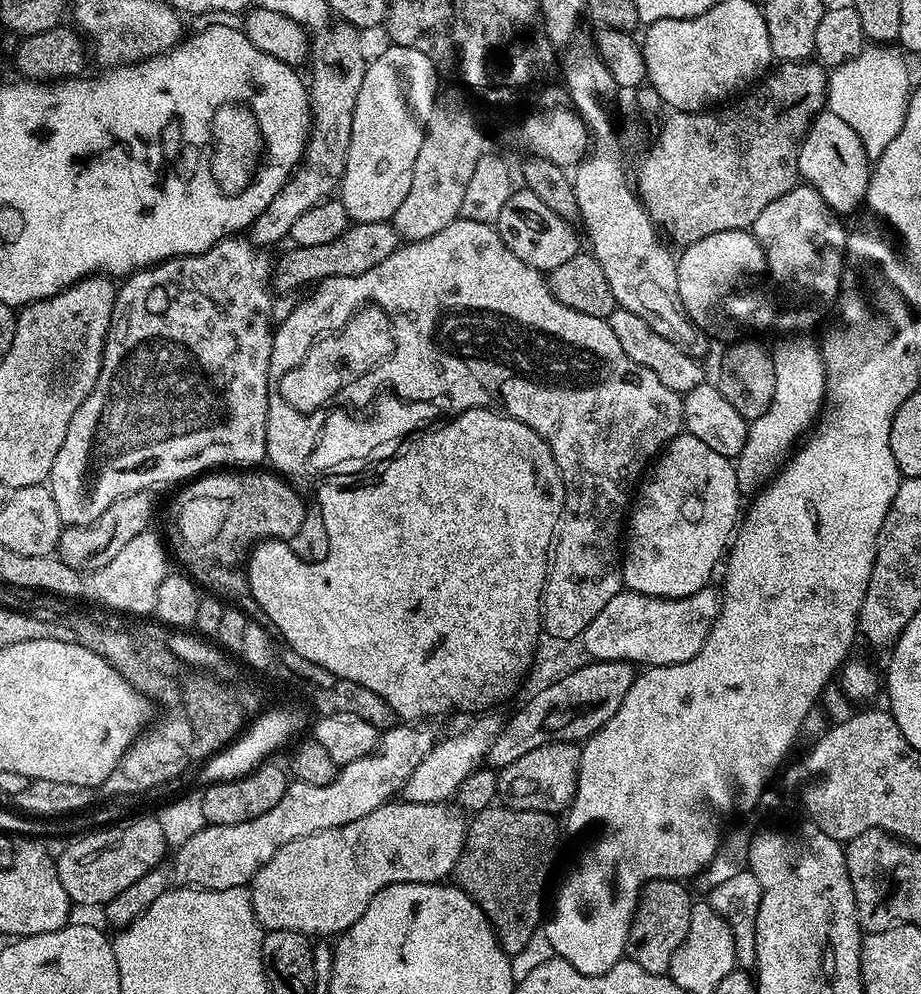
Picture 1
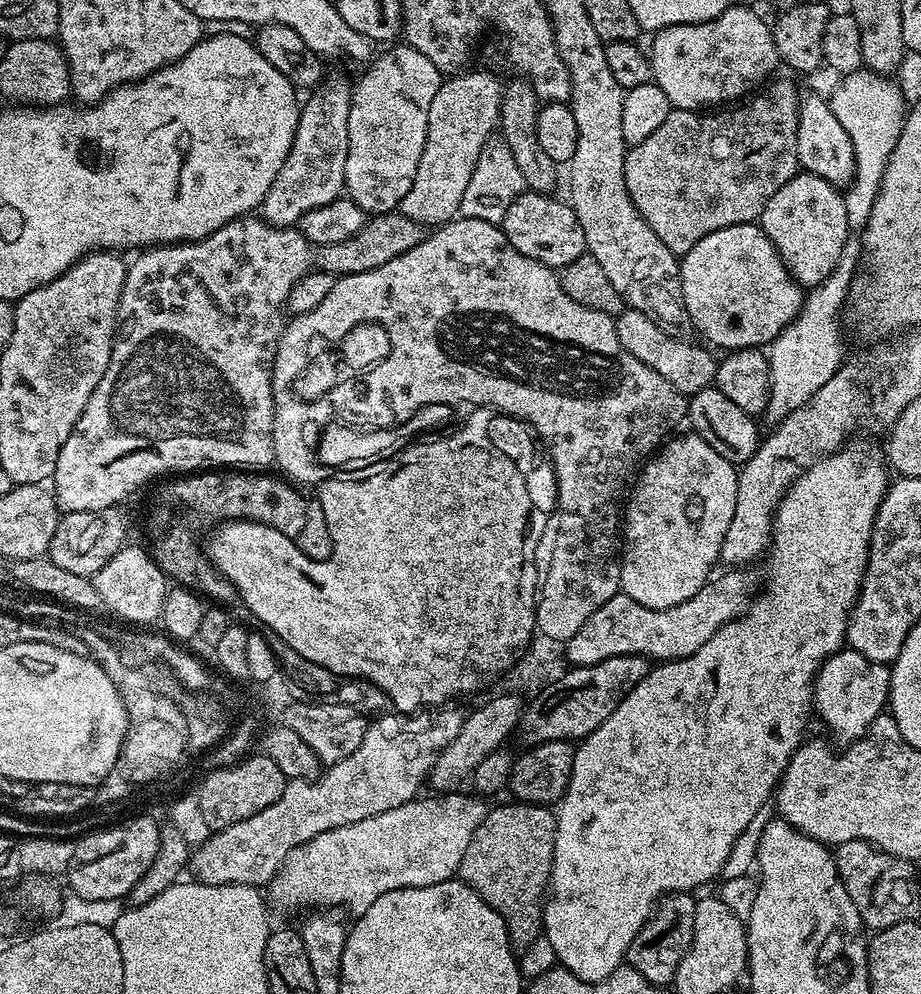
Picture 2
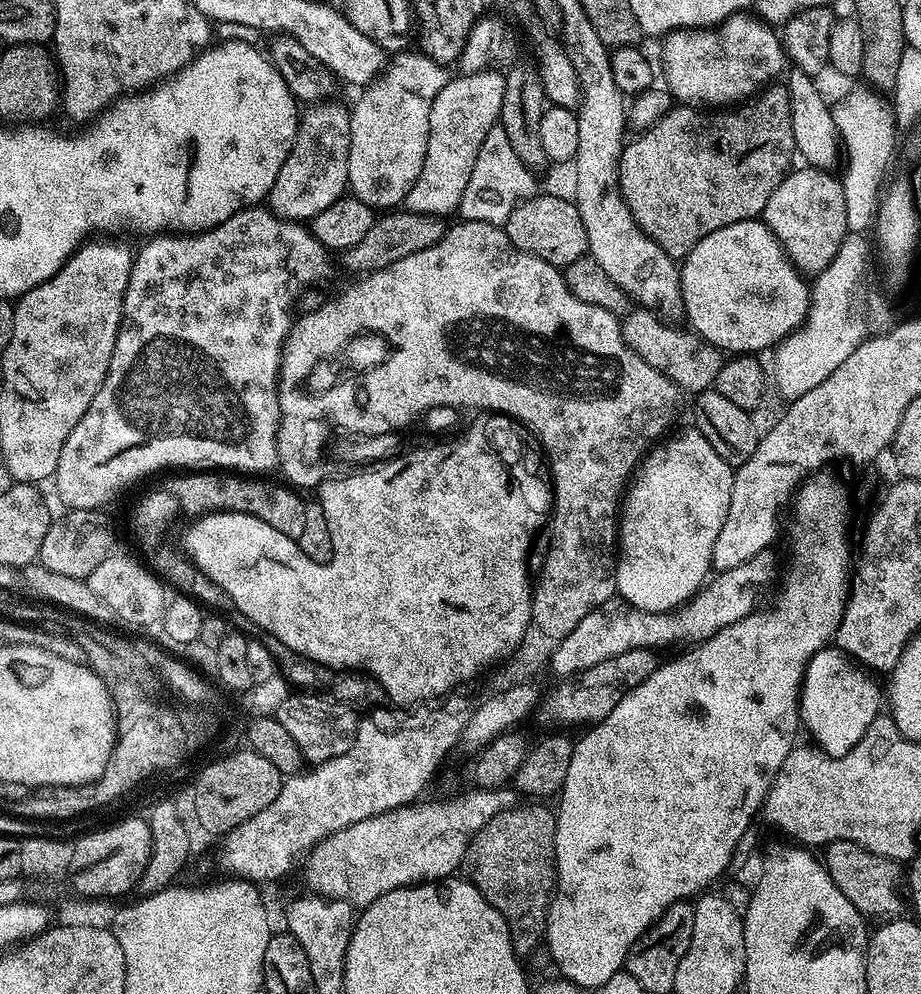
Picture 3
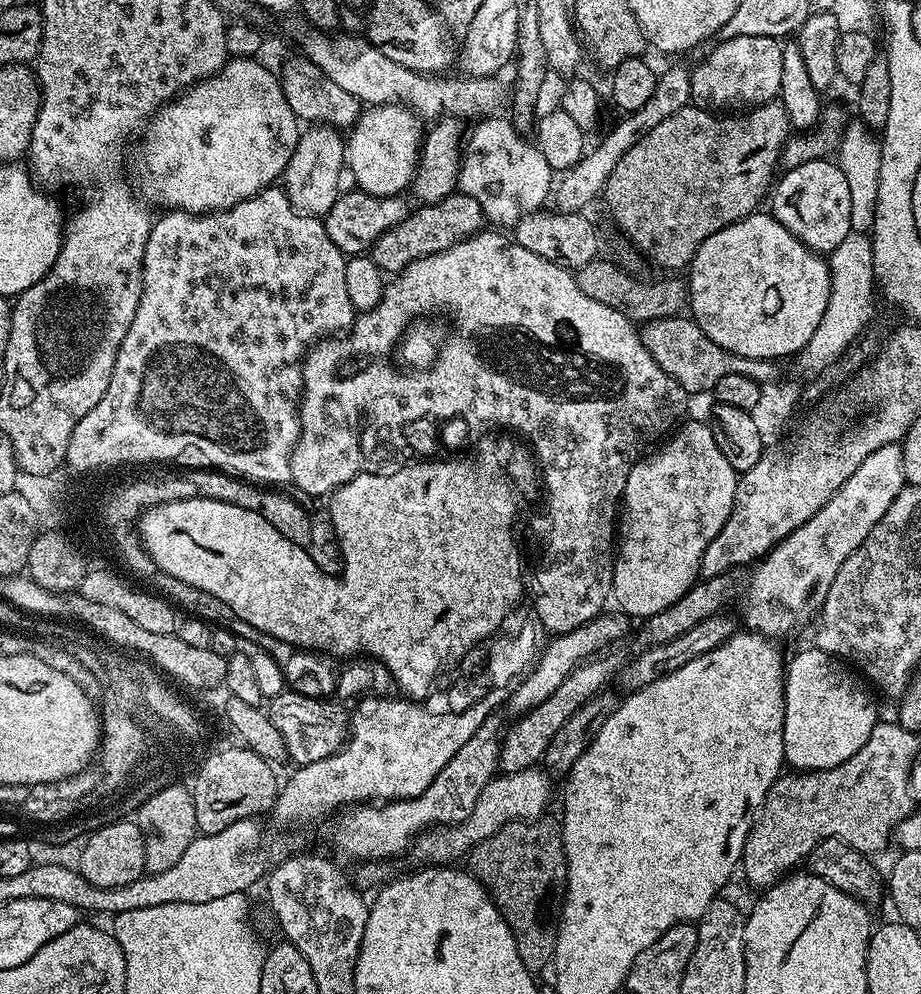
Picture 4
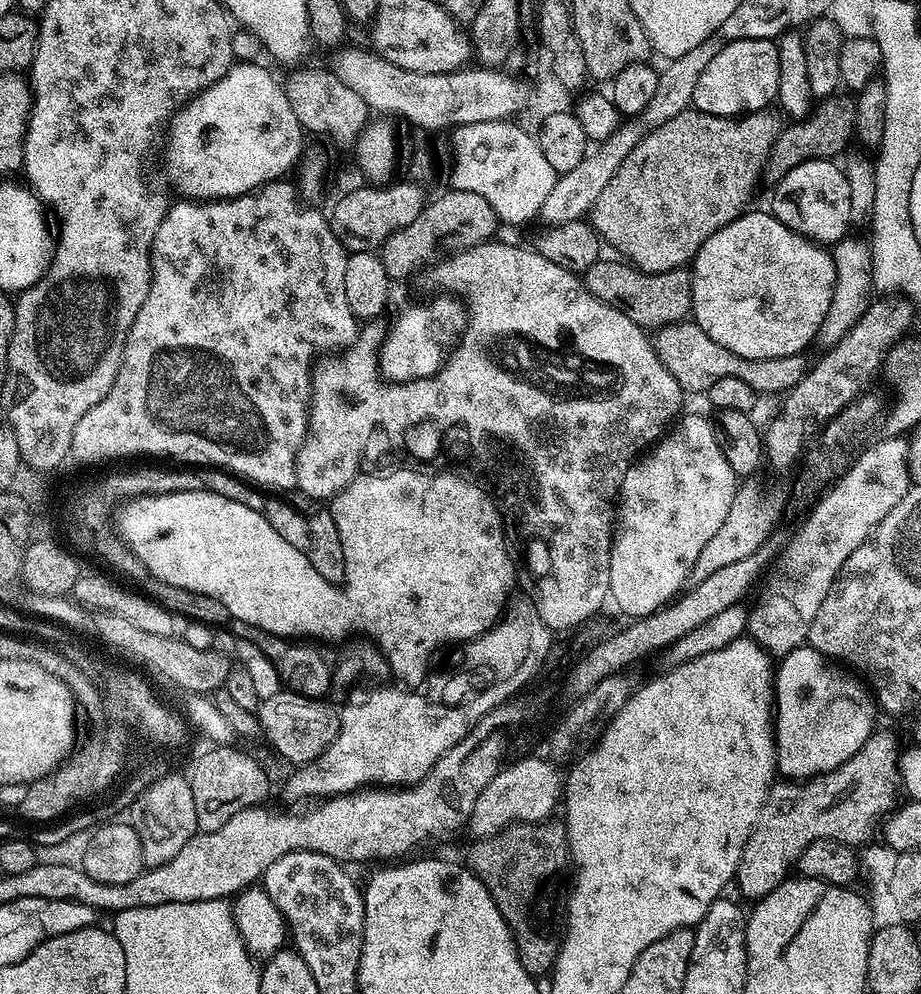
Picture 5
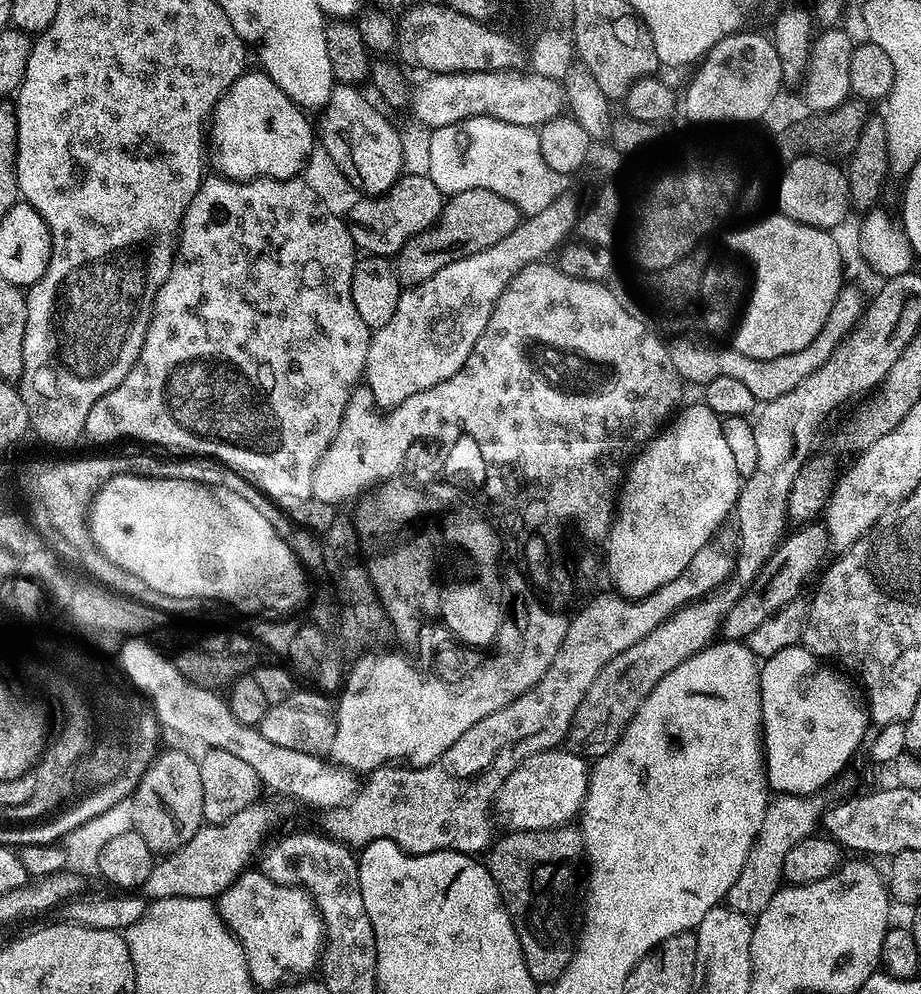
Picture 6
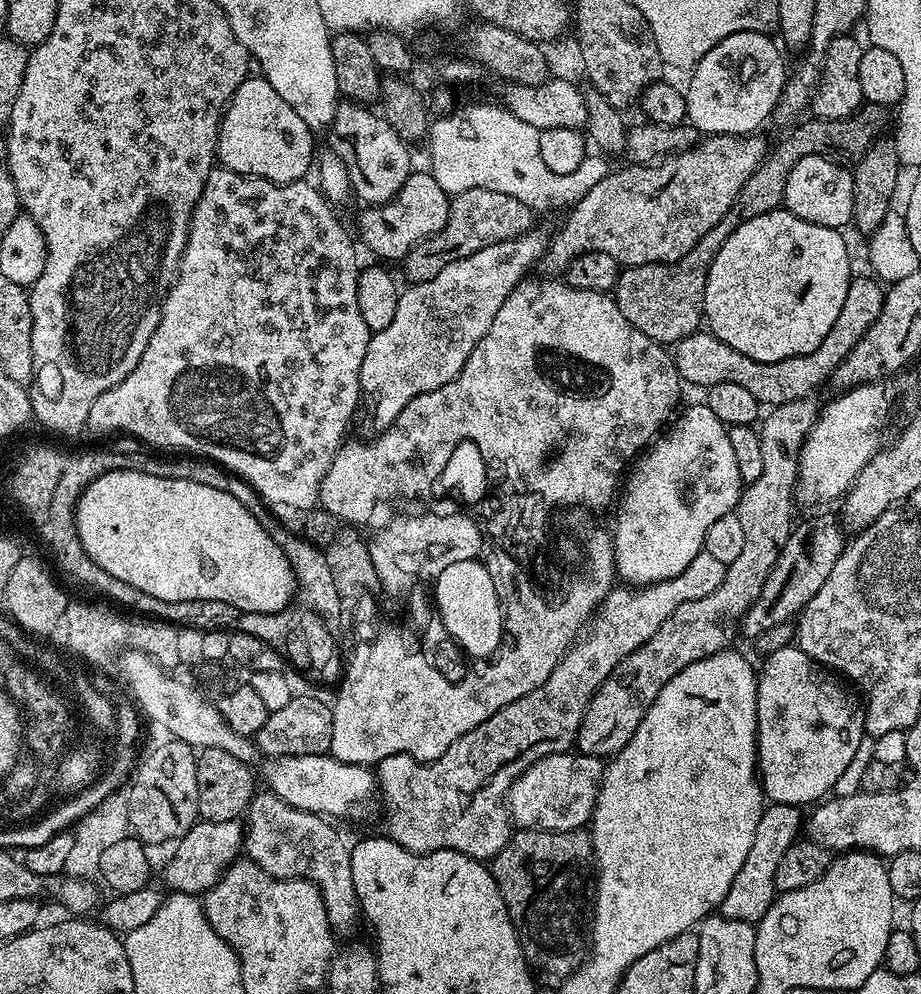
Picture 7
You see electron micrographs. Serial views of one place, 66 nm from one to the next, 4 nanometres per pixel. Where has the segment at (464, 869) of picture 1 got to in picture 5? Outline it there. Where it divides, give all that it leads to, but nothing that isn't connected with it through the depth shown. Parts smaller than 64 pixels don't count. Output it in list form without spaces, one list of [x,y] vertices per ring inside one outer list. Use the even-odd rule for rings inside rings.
[[[552,823],[512,824],[493,836],[477,839],[466,859],[467,867],[490,890],[512,932],[512,941],[516,943],[516,953],[522,966],[534,978],[547,977],[556,967],[568,923],[568,830],[563,823]]]

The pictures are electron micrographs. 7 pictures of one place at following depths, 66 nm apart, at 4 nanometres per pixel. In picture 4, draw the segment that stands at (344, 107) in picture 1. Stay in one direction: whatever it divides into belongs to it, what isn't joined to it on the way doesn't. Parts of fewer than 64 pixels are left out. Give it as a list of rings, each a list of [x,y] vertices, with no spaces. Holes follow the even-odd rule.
[[[312,124],[301,131],[294,154],[290,154],[290,162],[284,167],[282,187],[299,212],[323,218],[340,197],[340,175],[345,175],[345,172],[346,140],[341,129],[330,124]]]

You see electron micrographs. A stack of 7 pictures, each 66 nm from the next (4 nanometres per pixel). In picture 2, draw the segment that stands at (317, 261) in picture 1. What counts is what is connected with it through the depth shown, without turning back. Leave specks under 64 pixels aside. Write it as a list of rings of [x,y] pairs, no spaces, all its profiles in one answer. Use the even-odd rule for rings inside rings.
[[[398,210],[373,215],[362,226],[362,230],[354,234],[354,238],[346,238],[346,242],[334,242],[330,246],[319,246],[318,268],[324,272],[333,272],[331,275],[336,278],[362,274],[398,258],[398,254],[406,254],[406,250],[414,250],[414,246],[418,246],[418,242],[422,242],[425,235],[425,225],[406,218]]]

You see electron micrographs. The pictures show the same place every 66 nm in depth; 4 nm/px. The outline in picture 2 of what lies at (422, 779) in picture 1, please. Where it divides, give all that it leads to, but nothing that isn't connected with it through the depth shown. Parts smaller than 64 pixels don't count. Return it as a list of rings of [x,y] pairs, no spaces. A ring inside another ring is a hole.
[[[508,692],[504,695],[493,695],[485,699],[486,702],[481,708],[476,708],[472,713],[464,716],[462,730],[458,730],[458,738],[450,742],[442,750],[442,754],[436,759],[436,765],[430,773],[430,784],[433,784],[437,793],[443,794],[460,786],[460,783],[467,781],[472,772],[496,748],[505,743],[511,732],[515,733],[520,726],[520,717],[524,715],[525,701],[517,693]]]

